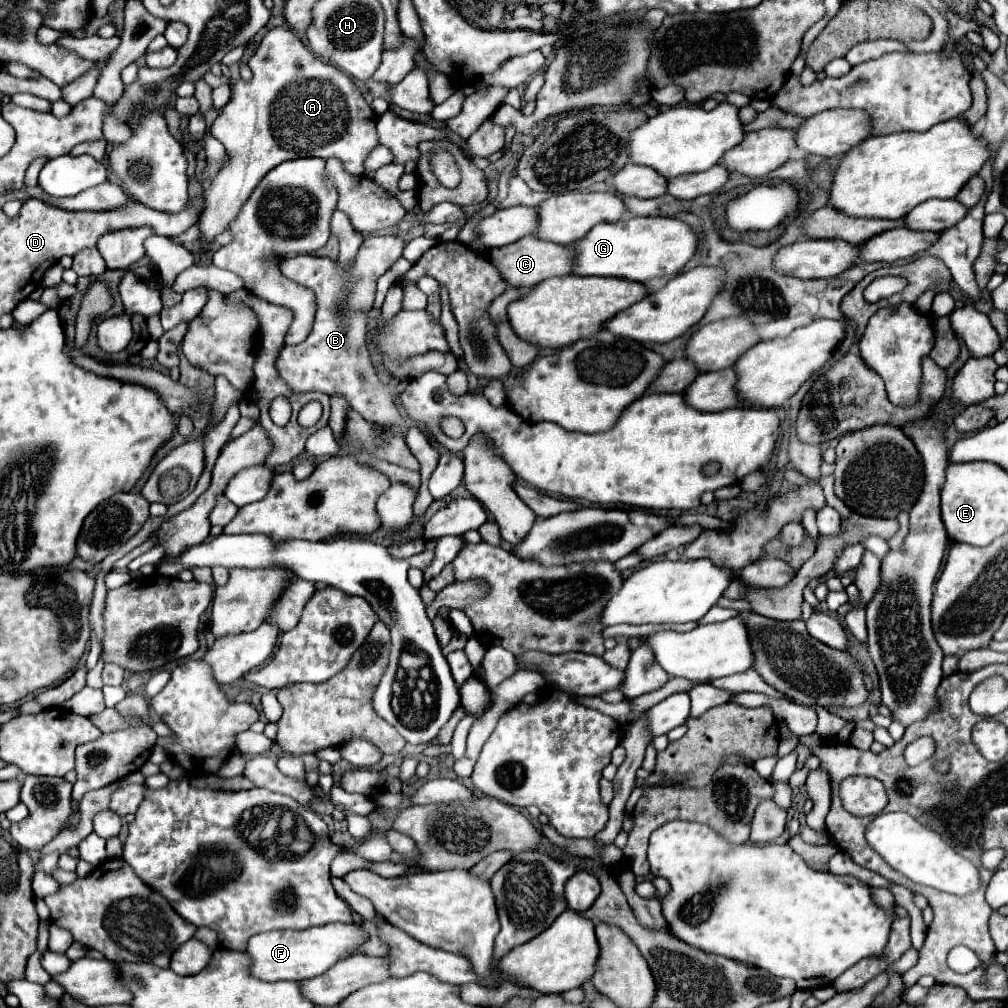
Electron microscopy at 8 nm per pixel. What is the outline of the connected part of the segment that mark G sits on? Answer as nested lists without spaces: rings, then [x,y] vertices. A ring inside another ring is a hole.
[[[625,217],[617,223],[601,223],[593,227],[581,241],[573,243],[577,259],[575,275],[623,277],[645,283],[653,277],[677,275],[697,251],[699,237],[691,225],[675,217]]]

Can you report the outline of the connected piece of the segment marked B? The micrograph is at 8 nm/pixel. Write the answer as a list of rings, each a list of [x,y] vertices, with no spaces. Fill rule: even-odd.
[[[369,235],[349,269],[341,269],[335,259],[315,255],[285,257],[281,261],[281,273],[311,289],[317,297],[317,313],[309,337],[297,345],[283,345],[275,361],[281,379],[293,393],[323,391],[327,395],[341,395],[349,401],[351,409],[361,413],[367,421],[385,427],[389,435],[407,431],[393,403],[405,387],[383,385],[379,381],[367,349],[367,315],[373,309],[377,279],[401,257],[403,247],[405,241],[401,237]]]

